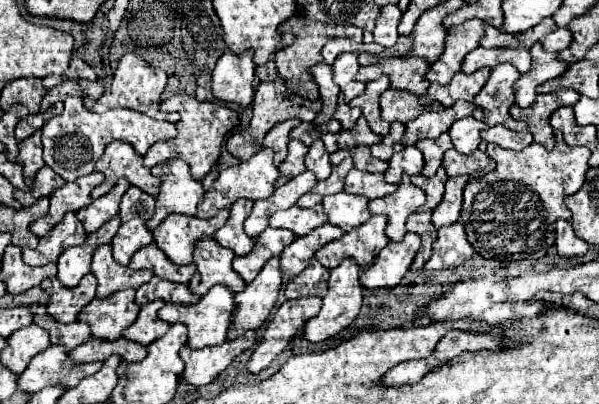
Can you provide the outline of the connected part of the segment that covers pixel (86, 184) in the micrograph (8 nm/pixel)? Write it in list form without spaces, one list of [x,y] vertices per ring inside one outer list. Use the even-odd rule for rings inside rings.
[[[89,173],[81,179],[75,179],[73,183],[65,183],[61,189],[57,189],[51,195],[51,207],[49,213],[41,219],[37,219],[29,229],[33,231],[33,235],[37,235],[39,239],[45,237],[69,211],[79,211],[81,207],[89,207],[91,205],[91,189],[103,183],[103,175],[101,173]]]

